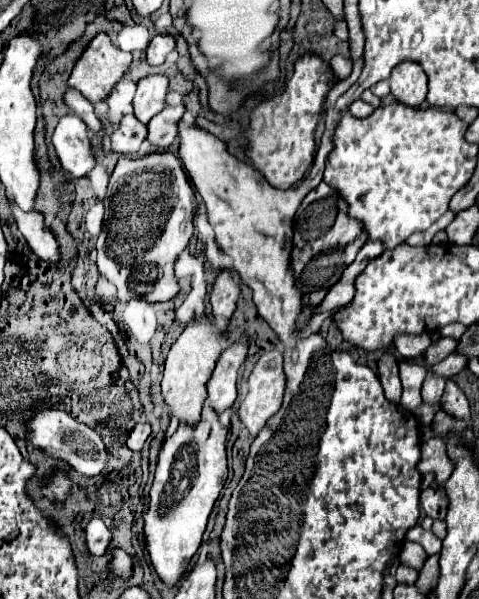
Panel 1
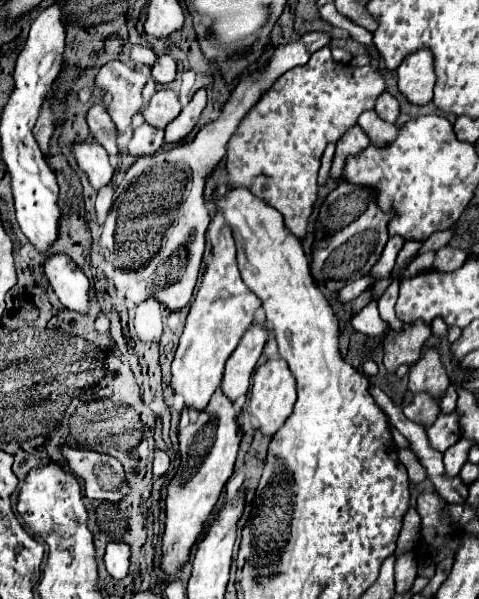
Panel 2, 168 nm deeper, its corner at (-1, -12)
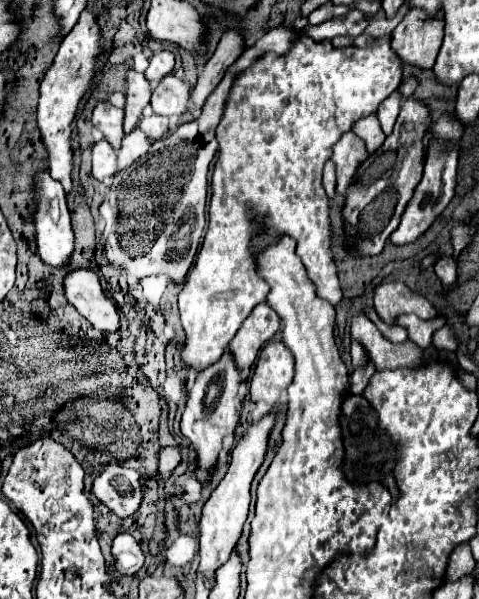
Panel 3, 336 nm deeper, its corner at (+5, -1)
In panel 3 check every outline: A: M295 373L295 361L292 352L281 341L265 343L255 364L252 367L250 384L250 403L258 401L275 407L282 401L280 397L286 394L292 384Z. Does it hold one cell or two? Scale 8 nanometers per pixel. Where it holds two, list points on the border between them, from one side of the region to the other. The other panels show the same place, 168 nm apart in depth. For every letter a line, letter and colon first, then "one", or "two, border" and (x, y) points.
A: one

